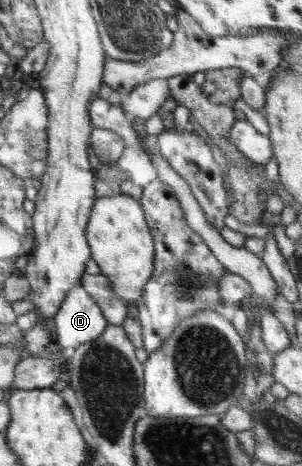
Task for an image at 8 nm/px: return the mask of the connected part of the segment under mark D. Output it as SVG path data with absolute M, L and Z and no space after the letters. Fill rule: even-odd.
M82 286L68 292L52 322L55 326L56 346L69 352L98 339L109 325L100 306Z

